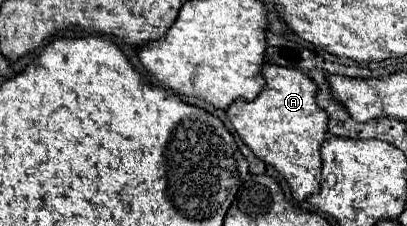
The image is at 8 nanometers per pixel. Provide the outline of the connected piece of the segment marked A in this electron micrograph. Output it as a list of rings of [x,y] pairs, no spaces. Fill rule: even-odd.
[[[277,64],[263,66],[265,88],[257,100],[235,100],[227,108],[235,132],[251,148],[251,152],[273,166],[291,188],[297,202],[319,192],[321,182],[321,154],[319,146],[327,136],[327,114],[315,104],[315,82],[295,68],[283,68]]]

